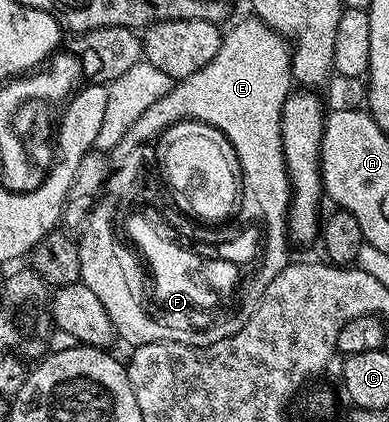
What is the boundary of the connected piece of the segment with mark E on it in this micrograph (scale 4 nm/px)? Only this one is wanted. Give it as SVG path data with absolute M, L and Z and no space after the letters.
M257 20L242 22L229 31L225 31L220 48L204 68L188 78L175 83L168 93L152 104L156 112L174 110L181 120L196 120L216 127L231 142L235 156L246 166L246 198L254 198L260 212L270 226L269 246L282 246L288 241L286 232L286 214L290 211L290 177L286 171L286 161L282 151L280 136L280 116L286 103L286 97L292 93L292 75L290 73L291 47L287 39L272 27Z

